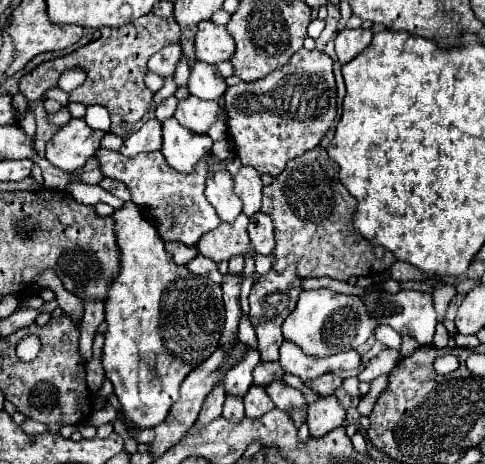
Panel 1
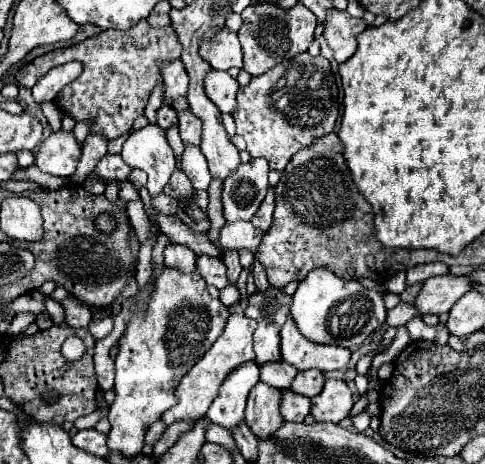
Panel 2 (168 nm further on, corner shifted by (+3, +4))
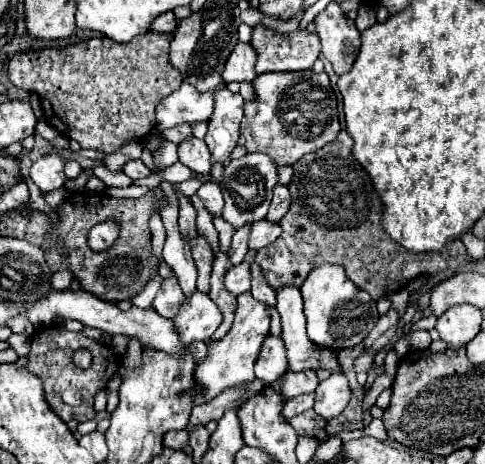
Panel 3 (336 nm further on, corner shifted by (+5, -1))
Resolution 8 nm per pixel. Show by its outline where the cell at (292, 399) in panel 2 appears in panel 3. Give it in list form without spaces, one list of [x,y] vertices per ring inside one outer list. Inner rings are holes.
[[[314,409],[300,413],[298,417],[294,417],[294,421],[290,421],[290,425],[296,429],[298,435],[308,435],[308,437],[316,437],[322,429],[326,429],[328,421],[322,419]]]

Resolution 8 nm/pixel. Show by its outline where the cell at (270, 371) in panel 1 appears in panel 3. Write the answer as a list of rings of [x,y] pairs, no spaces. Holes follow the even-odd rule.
[[[306,369],[302,373],[286,373],[284,381],[282,381],[282,395],[286,399],[296,397],[296,395],[306,395],[306,393],[314,393],[318,387],[318,377],[316,371]]]

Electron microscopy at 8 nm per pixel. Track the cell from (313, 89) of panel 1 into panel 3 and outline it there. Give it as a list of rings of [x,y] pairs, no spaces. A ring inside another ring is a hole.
[[[262,73],[252,85],[256,99],[244,103],[244,119],[240,125],[250,153],[266,153],[278,167],[294,165],[302,155],[332,143],[338,135],[338,101],[326,73]]]

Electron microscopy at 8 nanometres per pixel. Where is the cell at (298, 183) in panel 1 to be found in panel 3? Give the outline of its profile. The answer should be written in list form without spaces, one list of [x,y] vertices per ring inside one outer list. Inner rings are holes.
[[[346,129],[338,137],[294,163],[294,177],[288,185],[292,205],[282,217],[282,237],[260,249],[256,261],[264,271],[272,289],[282,285],[300,287],[306,275],[322,263],[338,263],[346,267],[348,277],[374,299],[392,295],[412,283],[418,275],[436,275],[444,269],[468,269],[468,253],[460,239],[448,241],[438,253],[414,253],[398,245],[382,229],[382,199],[378,197],[370,175],[352,155],[352,137]]]

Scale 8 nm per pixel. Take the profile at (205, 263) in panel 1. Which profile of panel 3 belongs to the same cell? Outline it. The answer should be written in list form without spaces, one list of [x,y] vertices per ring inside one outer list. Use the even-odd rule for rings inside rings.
[[[240,263],[240,265],[234,265],[226,277],[224,277],[224,285],[226,289],[232,293],[232,295],[242,295],[246,291],[250,291],[250,265],[248,263]]]

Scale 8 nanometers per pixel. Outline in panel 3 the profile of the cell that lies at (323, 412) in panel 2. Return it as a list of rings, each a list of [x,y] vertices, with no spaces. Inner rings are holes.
[[[336,371],[328,379],[320,381],[320,385],[316,389],[314,411],[330,421],[344,411],[344,407],[350,401],[350,395],[352,395],[352,391],[350,391],[346,375],[342,371]]]

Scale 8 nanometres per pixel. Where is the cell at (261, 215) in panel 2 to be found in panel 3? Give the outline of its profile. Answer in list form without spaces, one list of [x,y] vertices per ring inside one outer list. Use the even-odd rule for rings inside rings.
[[[278,183],[278,185],[274,187],[274,197],[272,197],[272,203],[270,203],[270,209],[268,209],[266,219],[278,223],[278,221],[286,215],[286,211],[290,209],[290,201],[292,201],[292,199],[290,199],[288,187]]]

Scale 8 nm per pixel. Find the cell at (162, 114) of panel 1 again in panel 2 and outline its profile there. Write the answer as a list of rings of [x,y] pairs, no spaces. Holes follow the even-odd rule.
[[[160,106],[160,110],[156,112],[156,118],[158,118],[158,124],[162,126],[162,128],[168,128],[168,126],[172,126],[178,118],[176,118],[176,110],[174,108],[170,108],[170,106]]]

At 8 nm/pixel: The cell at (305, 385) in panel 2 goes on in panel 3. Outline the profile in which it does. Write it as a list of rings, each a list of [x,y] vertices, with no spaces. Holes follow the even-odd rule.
[[[306,395],[306,397],[292,397],[286,401],[284,409],[282,409],[282,417],[286,423],[290,423],[290,419],[294,419],[296,415],[312,409],[314,405],[314,395]]]

